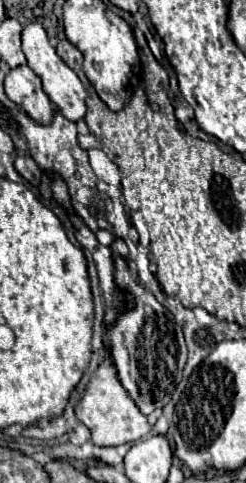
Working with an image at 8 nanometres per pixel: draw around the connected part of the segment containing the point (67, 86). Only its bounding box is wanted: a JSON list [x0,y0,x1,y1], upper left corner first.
[23,19,87,121]

